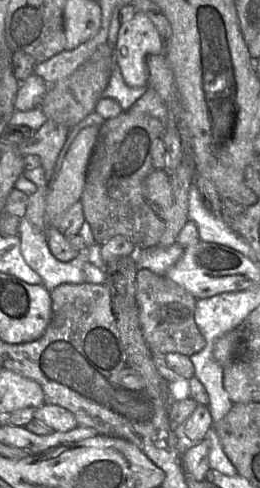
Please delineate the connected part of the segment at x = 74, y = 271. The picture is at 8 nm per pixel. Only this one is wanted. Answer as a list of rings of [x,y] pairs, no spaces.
[[[26,217],[20,219],[18,236],[25,262],[41,277],[48,291],[62,284],[87,283],[83,270],[89,263],[87,246],[72,261],[59,261],[49,250],[46,234],[37,230]]]

